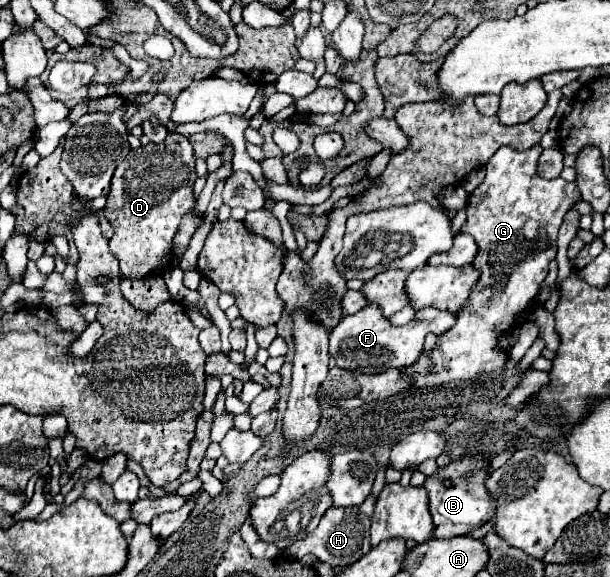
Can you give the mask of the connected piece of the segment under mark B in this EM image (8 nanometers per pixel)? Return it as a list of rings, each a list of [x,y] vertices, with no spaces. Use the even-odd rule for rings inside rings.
[[[485,454],[475,456],[463,456],[457,462],[447,464],[445,468],[439,468],[439,474],[433,474],[427,478],[425,488],[429,492],[429,510],[435,524],[435,538],[449,538],[449,536],[463,536],[471,534],[475,528],[483,526],[493,518],[495,512],[495,500],[489,496],[485,488],[485,480],[489,478],[489,458]]]

